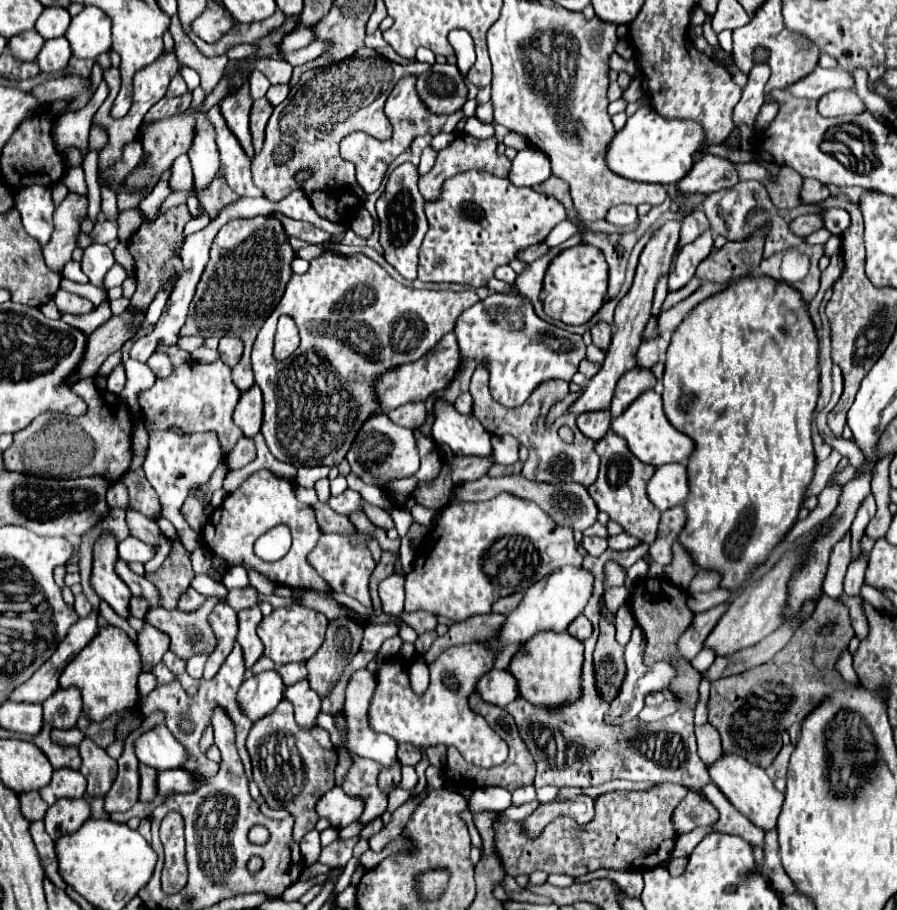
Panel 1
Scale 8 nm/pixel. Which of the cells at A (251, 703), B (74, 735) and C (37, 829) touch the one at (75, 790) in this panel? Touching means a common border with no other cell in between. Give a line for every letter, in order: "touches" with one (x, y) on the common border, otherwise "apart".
A: apart
B: apart
C: apart

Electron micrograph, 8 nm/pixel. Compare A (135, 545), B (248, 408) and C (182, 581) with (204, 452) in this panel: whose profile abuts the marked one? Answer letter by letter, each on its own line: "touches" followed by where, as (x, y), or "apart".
A: apart
B: apart
C: touches (184, 546)

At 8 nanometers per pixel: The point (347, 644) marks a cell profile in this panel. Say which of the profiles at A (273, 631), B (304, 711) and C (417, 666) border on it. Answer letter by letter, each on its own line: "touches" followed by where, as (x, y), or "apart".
A: touches (321, 645)
B: touches (313, 689)
C: apart

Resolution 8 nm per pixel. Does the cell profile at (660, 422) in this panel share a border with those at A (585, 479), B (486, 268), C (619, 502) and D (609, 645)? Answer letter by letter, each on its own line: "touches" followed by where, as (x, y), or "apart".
A: apart
B: apart
C: touches (629, 449)
D: apart

